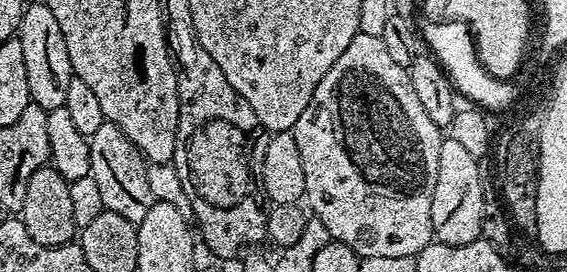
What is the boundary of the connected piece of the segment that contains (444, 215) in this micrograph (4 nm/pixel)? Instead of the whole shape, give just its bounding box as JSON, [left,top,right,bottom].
[431,137,485,245]

